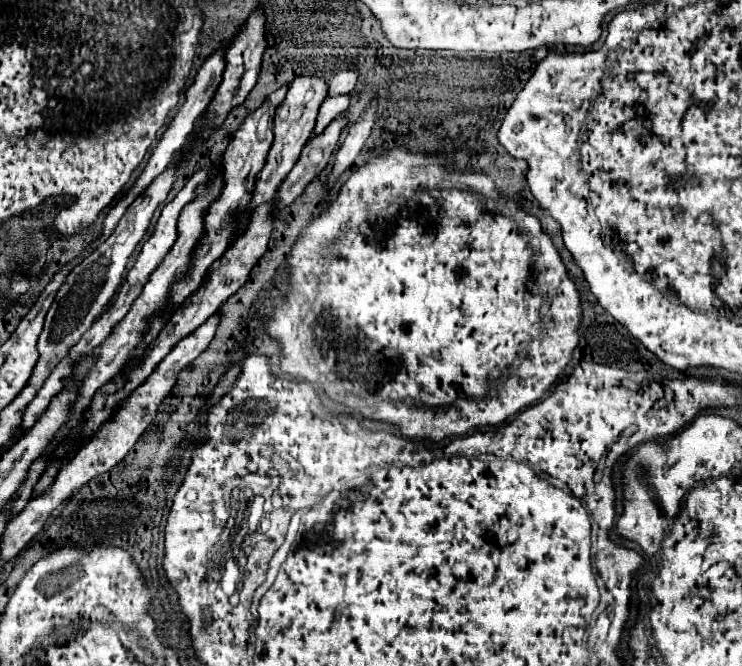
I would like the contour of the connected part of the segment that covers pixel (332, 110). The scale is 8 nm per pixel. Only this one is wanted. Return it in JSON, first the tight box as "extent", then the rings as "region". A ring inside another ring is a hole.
{"extent":[309,95,349,139],"region":[[[339,95],[339,97],[329,97],[321,103],[321,109],[317,113],[317,123],[313,127],[313,133],[309,139],[321,135],[321,131],[325,131],[325,127],[329,125],[329,121],[333,121],[333,117],[339,117],[345,109],[349,107],[349,95]]]}

